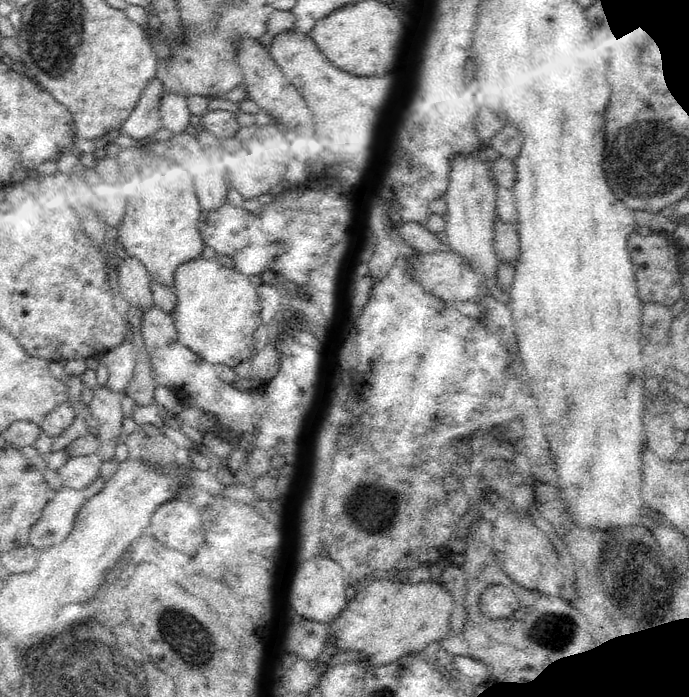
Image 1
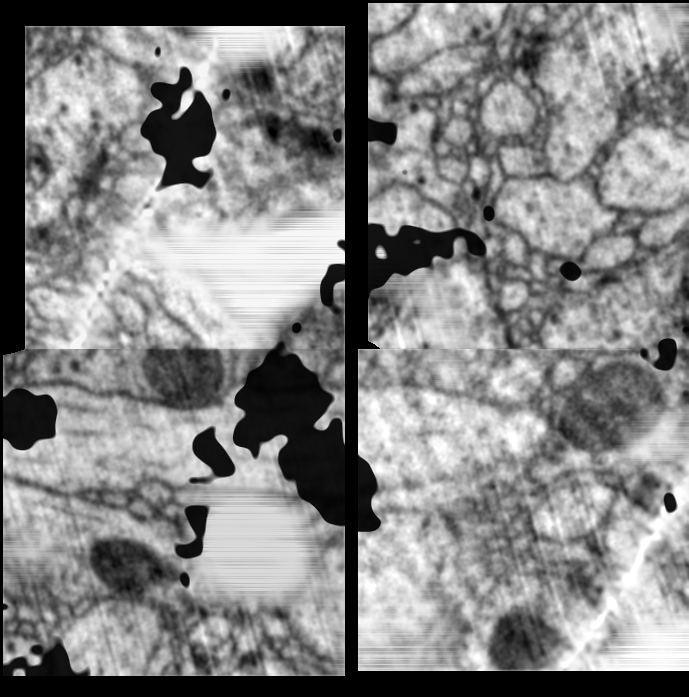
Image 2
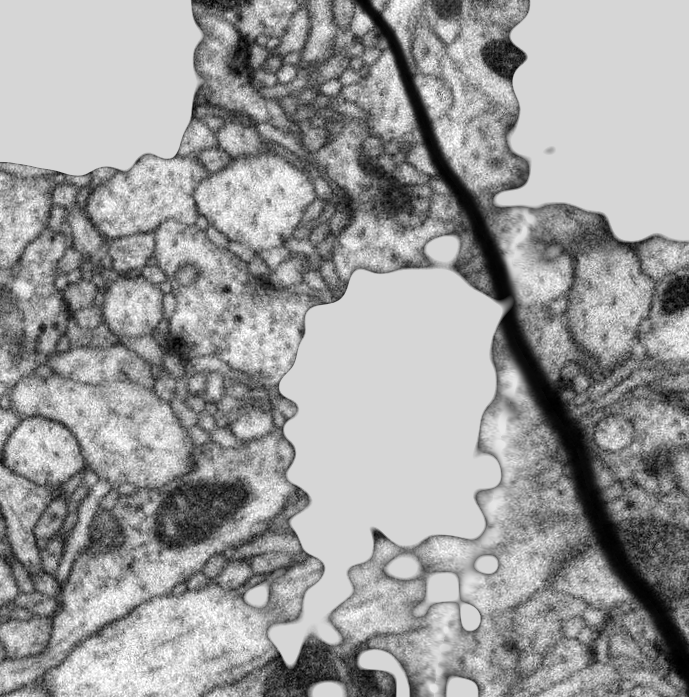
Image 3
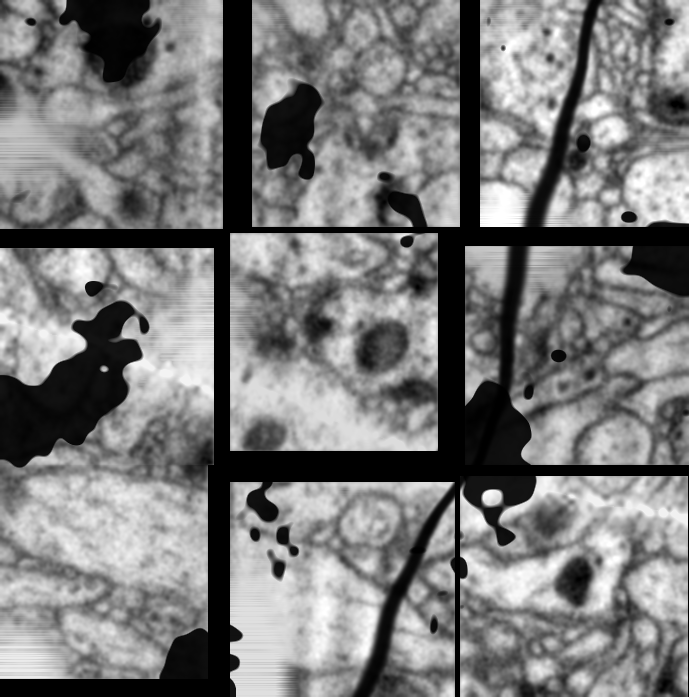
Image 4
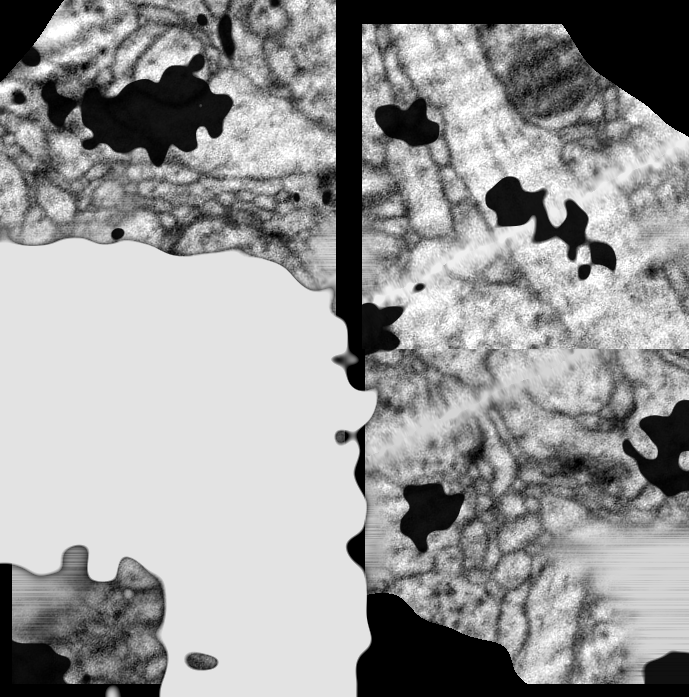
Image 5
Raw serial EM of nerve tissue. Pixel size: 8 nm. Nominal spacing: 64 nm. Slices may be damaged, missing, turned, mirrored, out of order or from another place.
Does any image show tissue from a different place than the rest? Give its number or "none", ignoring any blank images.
none

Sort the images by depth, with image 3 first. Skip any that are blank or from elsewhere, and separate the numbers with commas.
3, 2, 1, 5, 4

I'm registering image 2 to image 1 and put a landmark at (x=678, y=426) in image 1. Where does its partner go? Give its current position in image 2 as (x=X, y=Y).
(x=460, y=355)

